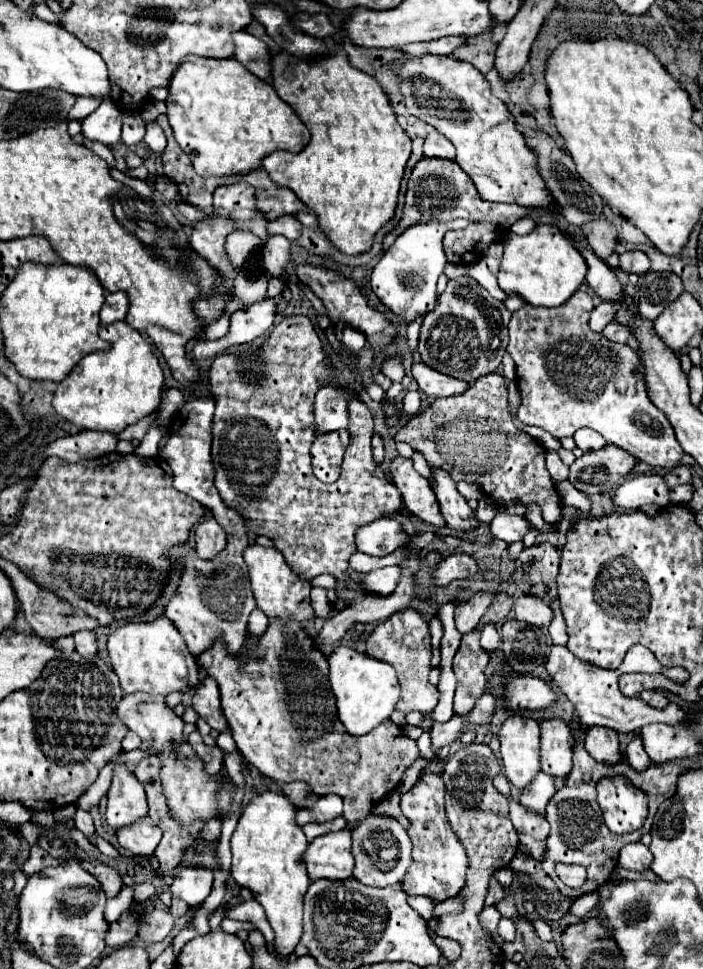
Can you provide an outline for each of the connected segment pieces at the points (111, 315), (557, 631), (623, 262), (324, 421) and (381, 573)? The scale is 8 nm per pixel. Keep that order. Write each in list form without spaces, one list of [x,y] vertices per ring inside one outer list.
[[[115,292],[115,294],[107,294],[105,304],[101,308],[101,324],[111,324],[117,320],[125,320],[127,316],[127,306],[129,306],[129,298],[127,292]]]
[[[553,604],[551,608],[555,610],[555,620],[553,620],[551,626],[549,626],[551,640],[553,640],[553,644],[565,644],[565,642],[567,642],[567,632],[565,632],[563,614],[561,614],[561,610],[559,610],[559,604]]]
[[[631,250],[631,252],[625,252],[619,256],[619,268],[627,274],[645,274],[645,272],[649,272],[651,262],[645,252]]]
[[[325,386],[315,396],[315,430],[331,432],[347,428],[347,400],[345,392],[337,386]]]
[[[385,566],[381,570],[373,570],[369,574],[365,574],[361,578],[361,586],[365,592],[375,592],[375,594],[391,594],[397,584],[399,578],[403,576],[403,568],[401,566]]]

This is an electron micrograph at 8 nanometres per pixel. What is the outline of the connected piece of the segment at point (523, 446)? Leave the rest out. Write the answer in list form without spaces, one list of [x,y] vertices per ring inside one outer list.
[[[493,372],[479,378],[479,382],[471,382],[469,390],[463,394],[437,398],[423,412],[411,416],[399,428],[395,440],[405,440],[413,450],[423,452],[431,466],[439,464],[439,440],[477,440],[477,444],[469,444],[469,448],[459,448],[459,456],[461,452],[465,456],[469,452],[469,458],[453,460],[455,464],[461,464],[461,468],[449,468],[455,482],[467,480],[479,484],[499,506],[515,500],[525,506],[537,502],[549,524],[555,524],[561,518],[561,498],[545,468],[545,448],[513,426],[507,410],[507,386],[501,374]]]

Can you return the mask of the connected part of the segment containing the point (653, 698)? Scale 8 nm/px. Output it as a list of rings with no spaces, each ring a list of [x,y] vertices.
[[[647,690],[641,694],[641,700],[647,702],[649,706],[653,708],[665,708],[669,704],[669,700],[663,696],[663,692],[657,692],[657,690]]]

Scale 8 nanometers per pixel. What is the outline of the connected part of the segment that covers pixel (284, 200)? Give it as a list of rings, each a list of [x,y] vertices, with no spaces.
[[[263,166],[243,174],[241,178],[255,188],[257,208],[269,220],[275,220],[283,214],[295,214],[295,212],[307,210],[307,206],[293,194],[293,190],[275,186],[275,182],[269,178],[269,174],[267,174],[267,170],[263,170]]]

